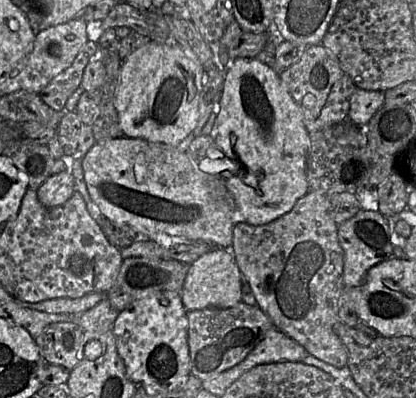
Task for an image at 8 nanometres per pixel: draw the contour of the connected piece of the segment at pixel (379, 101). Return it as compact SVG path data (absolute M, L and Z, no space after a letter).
M356 88L350 97L348 120L357 126L366 127L384 103L384 92L367 91L361 88Z

